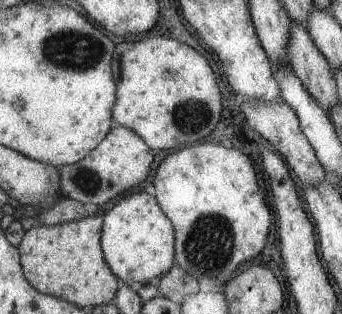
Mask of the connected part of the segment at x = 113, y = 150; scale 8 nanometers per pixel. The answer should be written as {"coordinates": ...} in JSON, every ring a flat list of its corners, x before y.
{"coordinates":[[115,124,101,141,83,160,77,164,60,167,61,196,81,204,102,206,117,198,129,188,144,182,151,171,155,152,136,132]]}

